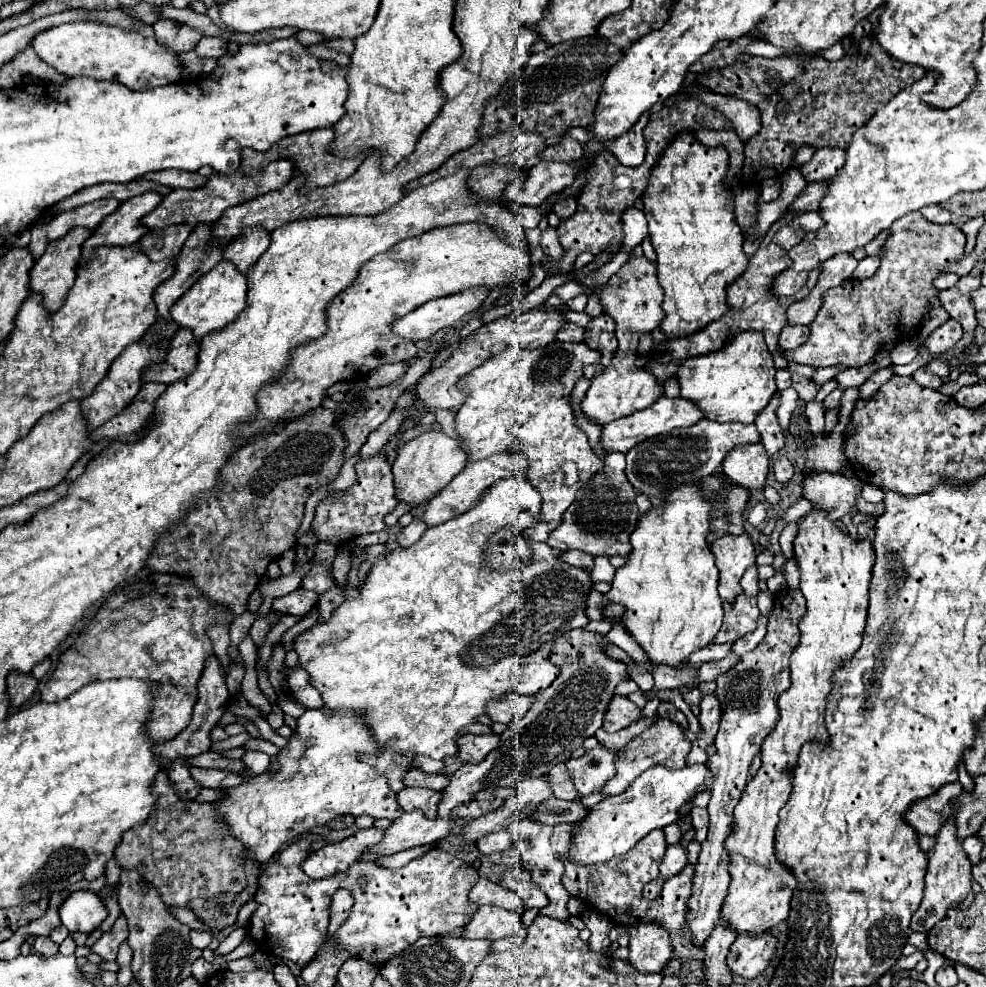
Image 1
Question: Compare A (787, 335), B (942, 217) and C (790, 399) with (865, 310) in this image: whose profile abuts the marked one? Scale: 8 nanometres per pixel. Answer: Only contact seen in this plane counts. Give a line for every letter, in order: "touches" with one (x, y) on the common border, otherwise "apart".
A: touches (801, 343)
B: touches (931, 221)
C: apart

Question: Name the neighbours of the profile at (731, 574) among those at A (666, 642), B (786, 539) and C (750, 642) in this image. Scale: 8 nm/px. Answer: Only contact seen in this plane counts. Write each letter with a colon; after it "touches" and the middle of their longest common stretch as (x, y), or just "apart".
A: touches (718, 573)
B: apart
C: apart

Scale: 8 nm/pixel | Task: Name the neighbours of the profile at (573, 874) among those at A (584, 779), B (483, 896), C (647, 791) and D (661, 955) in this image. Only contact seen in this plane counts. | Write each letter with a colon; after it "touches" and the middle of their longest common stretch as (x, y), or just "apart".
A: apart
B: apart
C: touches (613, 857)
D: touches (650, 923)

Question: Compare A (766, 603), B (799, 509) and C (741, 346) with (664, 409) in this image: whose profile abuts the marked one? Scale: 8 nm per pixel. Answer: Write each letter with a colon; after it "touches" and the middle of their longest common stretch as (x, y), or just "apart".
A: apart
B: apart
C: touches (693, 404)

